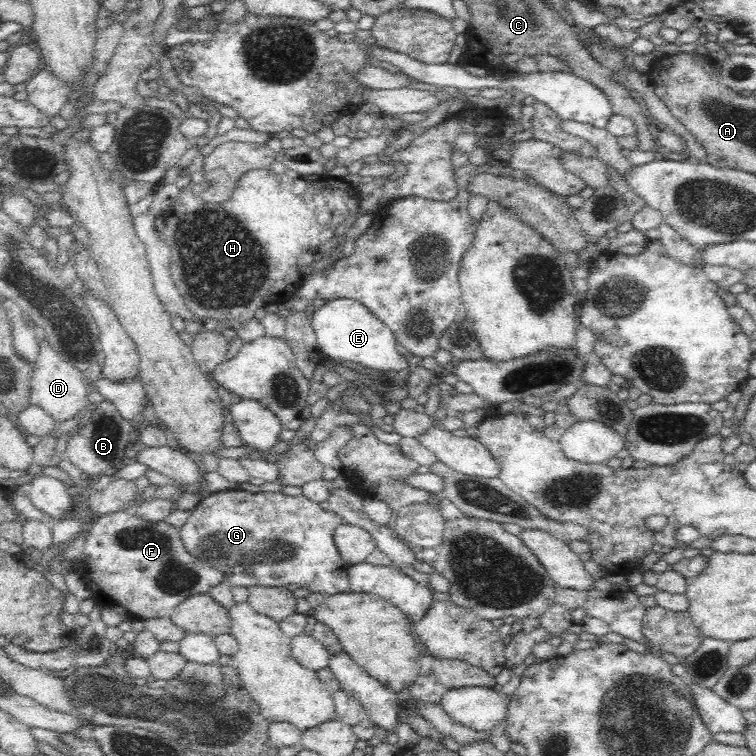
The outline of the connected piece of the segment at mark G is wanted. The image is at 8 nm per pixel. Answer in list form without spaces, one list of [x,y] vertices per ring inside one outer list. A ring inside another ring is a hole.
[[[234,488],[229,491],[220,491],[218,494],[212,493],[210,497],[200,501],[194,509],[192,509],[192,516],[185,522],[184,526],[180,528],[180,539],[189,554],[196,557],[197,560],[208,567],[218,570],[225,576],[225,580],[230,582],[232,587],[246,587],[250,589],[252,586],[266,586],[268,588],[286,588],[288,585],[295,585],[296,588],[306,588],[312,594],[324,594],[327,597],[338,595],[342,592],[348,592],[349,579],[348,579],[348,566],[336,547],[336,529],[346,524],[335,512],[328,509],[322,509],[319,503],[312,502],[304,498],[302,495],[288,496],[283,493],[271,491],[252,493],[250,491],[243,491],[240,488]]]

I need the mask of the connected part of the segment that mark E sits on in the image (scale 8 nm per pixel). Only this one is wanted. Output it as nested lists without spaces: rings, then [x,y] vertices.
[[[340,298],[317,308],[310,317],[317,343],[324,355],[335,362],[373,368],[382,372],[408,372],[409,360],[396,350],[394,333],[359,300]]]

